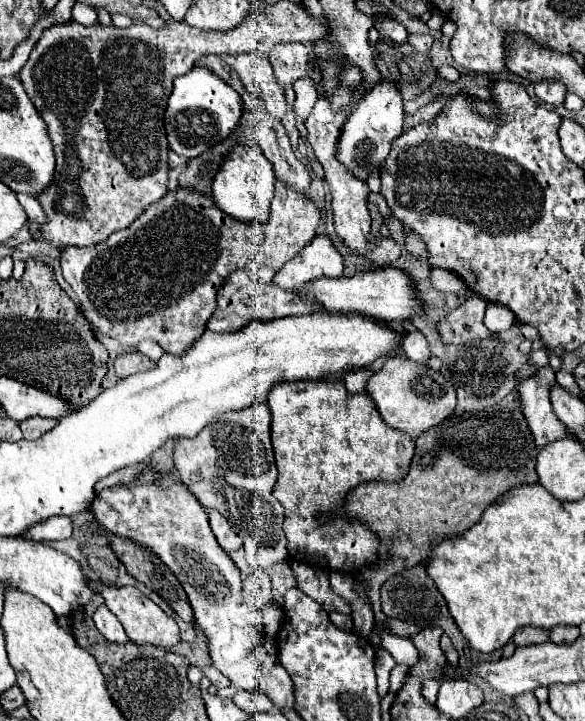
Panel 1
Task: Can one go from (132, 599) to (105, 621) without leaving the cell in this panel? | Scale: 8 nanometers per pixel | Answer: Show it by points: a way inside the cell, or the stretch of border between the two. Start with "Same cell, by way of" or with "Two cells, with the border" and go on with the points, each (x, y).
Two cells, with the border (105, 604), (122, 622), (129, 640)

